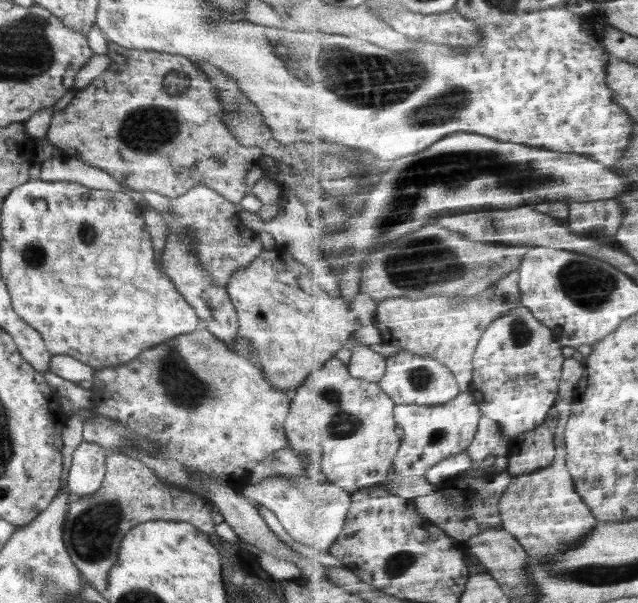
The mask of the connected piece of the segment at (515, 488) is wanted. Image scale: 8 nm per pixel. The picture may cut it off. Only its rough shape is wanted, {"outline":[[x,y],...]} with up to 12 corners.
{"outline":[[566,422],[556,460],[514,475],[504,529],[550,559],[598,527],[568,468]]}

